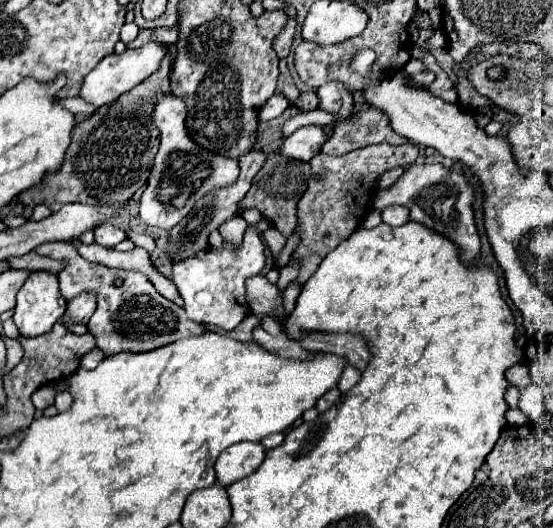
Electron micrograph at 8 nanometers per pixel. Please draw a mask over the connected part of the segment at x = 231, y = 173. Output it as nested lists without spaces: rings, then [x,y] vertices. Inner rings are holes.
[[[162,93],[156,97],[152,123],[160,129],[160,149],[154,159],[152,175],[148,177],[148,189],[140,199],[140,219],[146,225],[166,231],[170,231],[190,213],[200,195],[206,195],[212,187],[234,183],[238,177],[238,159],[220,157],[212,151],[196,147],[184,127],[184,119],[186,105],[182,99],[174,97],[172,93]]]

